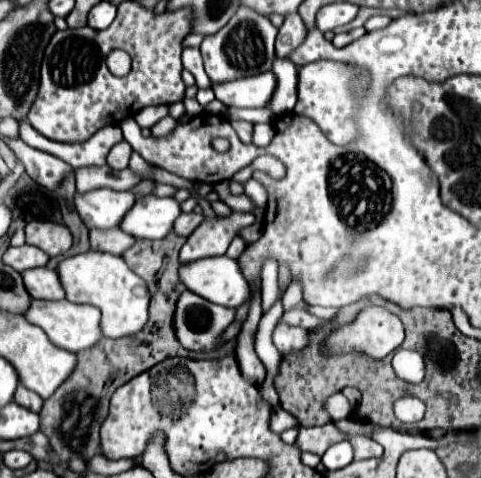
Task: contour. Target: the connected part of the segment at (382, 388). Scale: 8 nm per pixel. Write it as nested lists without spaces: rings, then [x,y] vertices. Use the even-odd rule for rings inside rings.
[[[322,324],[318,328],[312,328],[310,330],[310,344],[302,352],[294,352],[292,356],[282,356],[278,374],[274,378],[274,386],[280,396],[280,406],[286,412],[290,412],[292,416],[296,416],[302,426],[322,426],[328,422],[326,410],[322,408],[322,404],[326,404],[326,398],[340,392],[344,386],[356,386],[362,392],[362,402],[358,406],[358,418],[364,422],[374,422],[380,426],[392,426],[392,428],[400,430],[402,422],[394,416],[392,404],[396,398],[404,396],[406,390],[414,392],[414,388],[408,386],[406,382],[402,382],[394,374],[394,370],[390,366],[394,352],[382,360],[370,362],[370,366],[364,366],[362,360],[342,360],[342,358],[338,360],[338,358],[318,356],[320,352],[316,348],[314,336],[324,334],[328,330],[330,330],[330,324]]]

